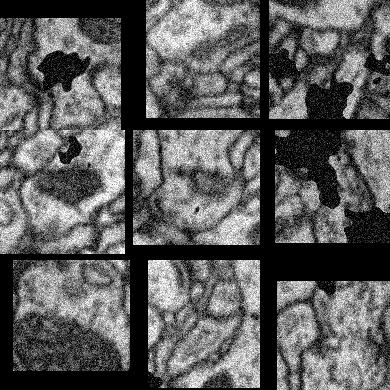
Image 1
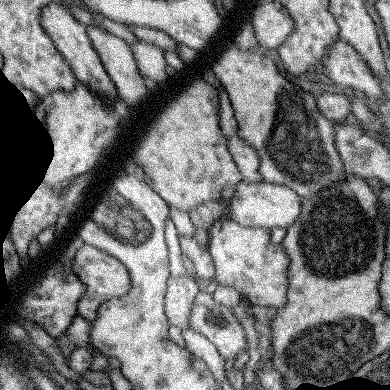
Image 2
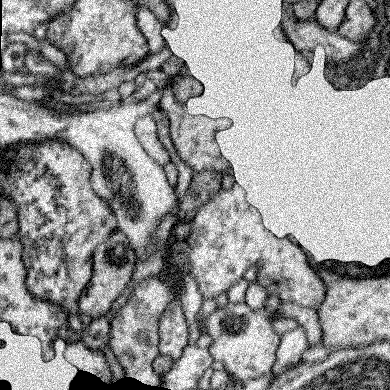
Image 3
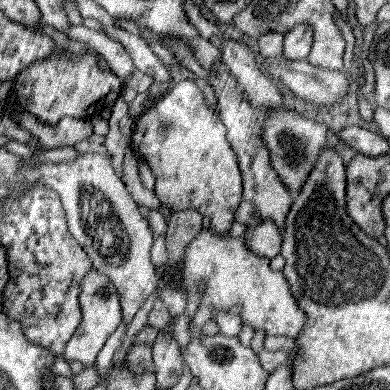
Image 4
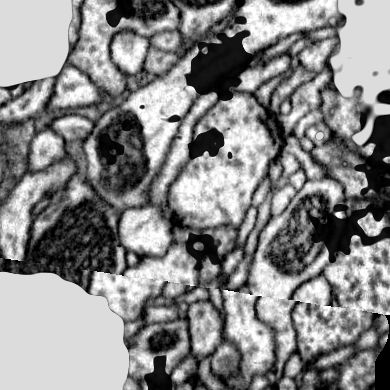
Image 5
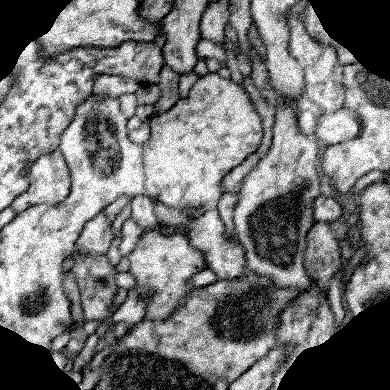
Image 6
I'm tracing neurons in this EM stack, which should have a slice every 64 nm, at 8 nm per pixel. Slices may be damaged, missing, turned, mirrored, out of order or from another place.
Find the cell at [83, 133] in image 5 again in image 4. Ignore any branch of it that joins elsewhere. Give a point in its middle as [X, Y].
[366, 143]

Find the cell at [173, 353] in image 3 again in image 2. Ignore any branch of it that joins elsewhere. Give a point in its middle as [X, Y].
[182, 293]

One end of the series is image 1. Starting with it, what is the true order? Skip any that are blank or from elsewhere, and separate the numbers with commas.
1, 6, 2, 5, 4, 3

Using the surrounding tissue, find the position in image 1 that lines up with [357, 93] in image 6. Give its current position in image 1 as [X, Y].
[116, 46]

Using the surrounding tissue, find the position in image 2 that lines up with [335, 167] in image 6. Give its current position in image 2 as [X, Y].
[294, 65]

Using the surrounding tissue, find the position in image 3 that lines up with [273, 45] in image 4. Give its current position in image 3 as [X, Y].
[301, 15]

